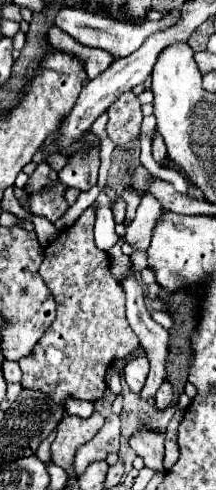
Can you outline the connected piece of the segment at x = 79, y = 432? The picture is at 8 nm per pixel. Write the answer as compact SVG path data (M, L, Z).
M95 411L89 419L81 419L75 415L65 415L57 427L57 437L51 445L51 459L65 471L71 471L71 457L77 447L87 443L105 423L105 417Z

